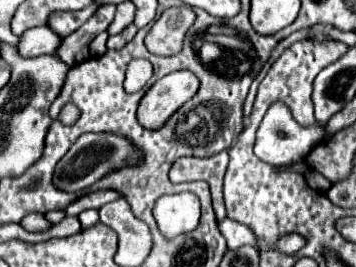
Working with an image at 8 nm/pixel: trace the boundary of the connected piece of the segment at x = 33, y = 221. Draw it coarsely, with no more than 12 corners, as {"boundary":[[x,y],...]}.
{"boundary":[[39,213],[25,215],[21,227],[25,231],[41,231],[51,223]]}

